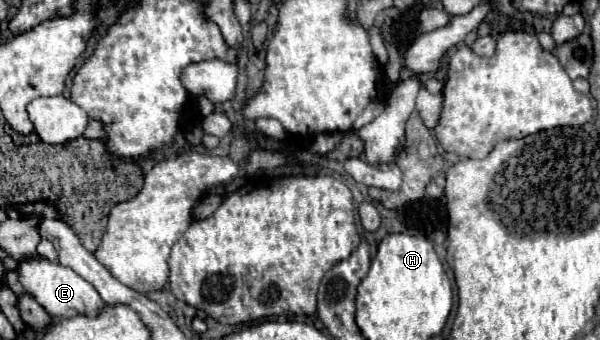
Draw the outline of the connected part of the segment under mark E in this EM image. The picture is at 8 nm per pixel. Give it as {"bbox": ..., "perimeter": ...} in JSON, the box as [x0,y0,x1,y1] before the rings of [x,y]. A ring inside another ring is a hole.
{"bbox":[18,258,104,318],"perimeter":[[[46,258],[24,260],[18,266],[18,274],[26,292],[30,292],[36,298],[36,302],[44,306],[44,310],[54,318],[72,318],[78,314],[98,316],[104,308],[104,300],[100,298],[96,288],[90,282],[86,282],[82,276],[78,276],[74,270],[58,262],[50,262]]]}

